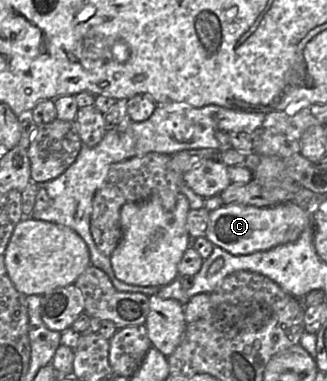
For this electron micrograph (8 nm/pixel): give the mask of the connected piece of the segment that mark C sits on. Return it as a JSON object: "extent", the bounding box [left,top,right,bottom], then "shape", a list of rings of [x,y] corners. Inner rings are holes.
{"extent":[205,201,311,255],"shape":[[[291,201],[270,207],[229,204],[209,212],[205,238],[232,255],[247,255],[296,241],[311,220],[310,211]]]}

